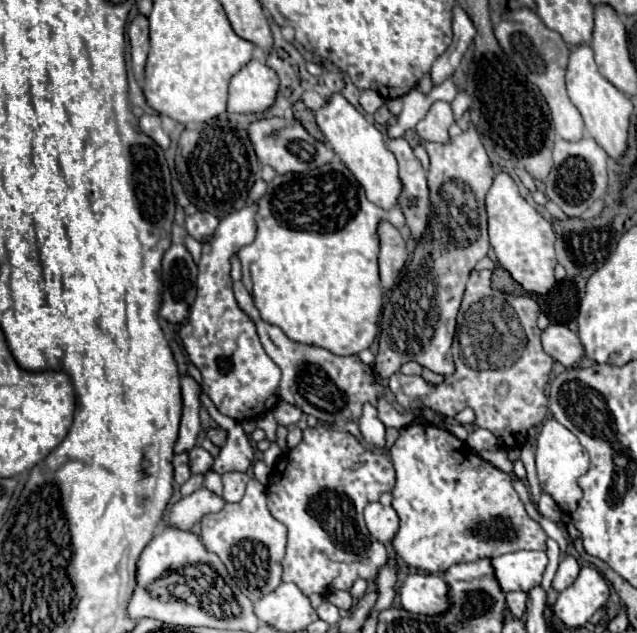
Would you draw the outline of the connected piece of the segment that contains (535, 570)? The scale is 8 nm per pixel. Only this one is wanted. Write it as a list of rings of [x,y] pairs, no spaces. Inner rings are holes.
[[[515,551],[491,561],[495,575],[505,593],[509,591],[531,591],[541,585],[543,571],[547,567],[545,551]]]

